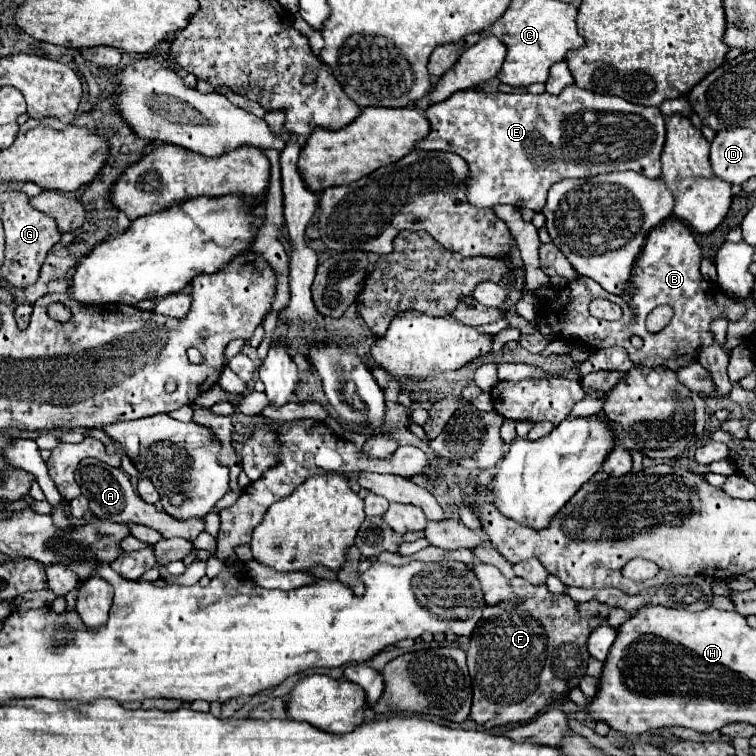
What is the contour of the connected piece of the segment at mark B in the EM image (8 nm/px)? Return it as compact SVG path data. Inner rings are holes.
M668 219L668 221L664 221L662 225L658 225L656 229L652 229L652 233L648 235L648 241L646 241L646 245L644 245L644 249L642 249L638 261L646 261L646 269L644 269L644 265L640 267L640 263L636 263L636 271L634 271L634 275L632 275L632 279L630 279L628 293L624 293L624 295L610 295L610 293L604 291L596 281L584 279L584 277L580 277L580 281L574 281L574 285L566 285L564 289L560 289L556 301L552 301L552 303L548 303L548 305L544 307L544 309L546 309L546 321L548 321L548 325L550 325L552 333L554 333L554 337L560 337L560 333L562 333L564 339L570 339L570 337L578 339L578 333L580 333L580 335L582 335L592 347L596 347L596 349L614 347L614 345L624 347L624 349L628 351L630 359L634 359L634 363L640 365L640 367L658 367L658 365L664 365L664 367L668 367L668 369L676 371L678 367L684 367L684 365L688 365L688 363L692 363L692 361L698 361L700 349L702 349L704 345L710 345L710 343L712 343L710 321L712 321L714 317L726 315L730 321L736 321L736 319L744 313L744 303L742 303L742 301L732 301L730 297L724 297L724 293L718 289L716 283L712 283L712 285L708 283L708 297L706 297L706 279L704 279L702 273L700 273L702 251L700 251L700 247L698 247L698 243L694 241L694 235L692 235L692 231L688 229L688 225L680 225L680 221L676 221L676 219ZM596 295L604 295L606 299L610 299L610 301L614 301L614 303L618 303L618 305L622 307L622 317L620 317L620 321L604 321L604 319L596 319L596 317L590 315L588 305L590 305L590 301L592 301ZM658 305L670 305L670 307L674 309L672 321L670 321L662 331L658 331L658 333L648 333L648 331L646 331L646 325L644 325L646 315L648 315L654 307L658 307ZM632 335L640 335L640 337L644 339L642 349L632 347L632 343L630 343L630 337L632 337Z

